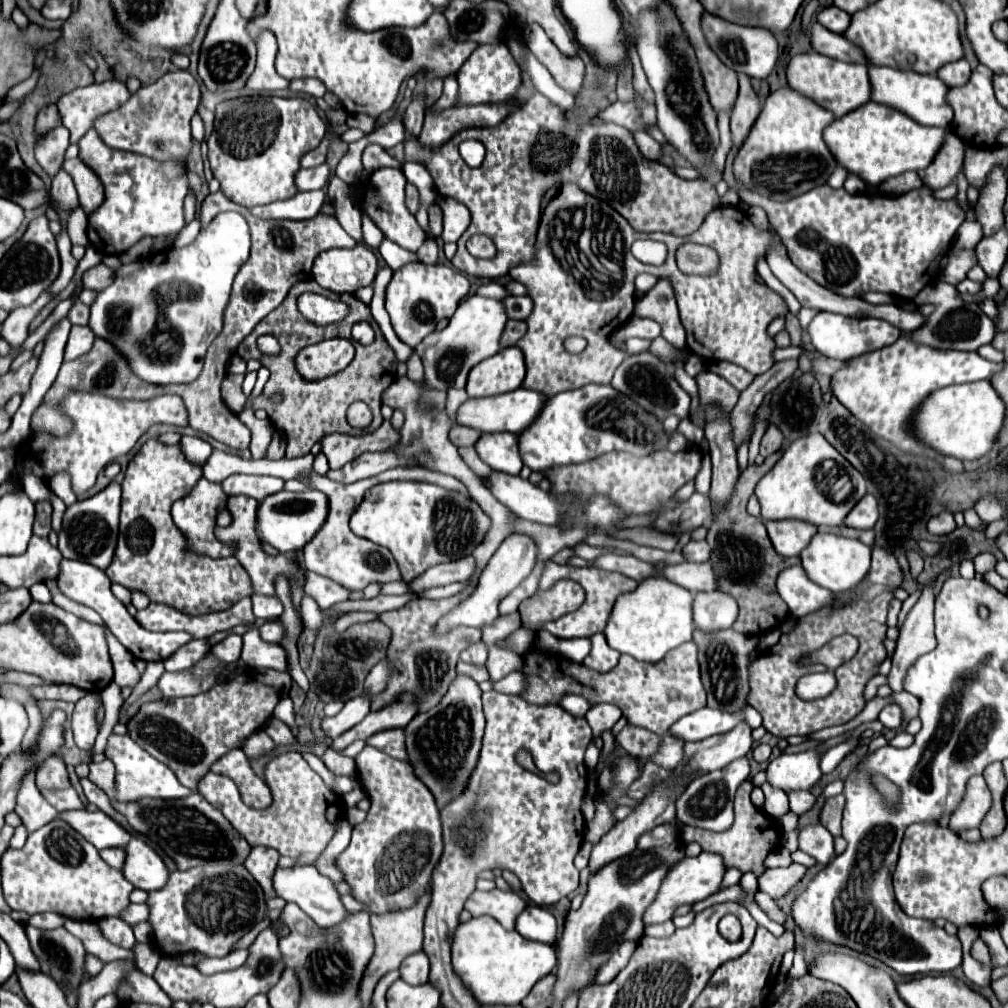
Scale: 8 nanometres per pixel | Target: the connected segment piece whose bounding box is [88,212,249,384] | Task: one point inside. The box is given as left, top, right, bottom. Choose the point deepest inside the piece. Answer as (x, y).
(199, 276)

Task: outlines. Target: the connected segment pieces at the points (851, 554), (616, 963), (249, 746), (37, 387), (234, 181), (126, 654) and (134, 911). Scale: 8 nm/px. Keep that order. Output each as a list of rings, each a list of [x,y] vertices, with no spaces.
[[[817,532],[815,538],[811,538],[807,550],[803,550],[803,554],[801,554],[801,566],[807,574],[807,578],[811,578],[815,584],[831,590],[833,594],[843,594],[849,588],[857,586],[863,580],[863,576],[869,572],[869,564],[871,564],[869,546],[865,546],[859,540],[843,538],[837,534]]]
[[[625,940],[625,942],[619,946],[619,950],[611,956],[611,960],[609,960],[605,966],[599,968],[595,982],[599,982],[599,984],[611,982],[611,980],[627,966],[627,962],[629,962],[631,954],[635,952],[637,944],[639,944],[639,940]]]
[[[257,730],[255,734],[251,734],[251,738],[247,738],[245,744],[243,744],[243,752],[245,752],[249,758],[253,758],[253,760],[263,758],[263,756],[269,754],[273,748],[275,748],[275,742],[273,742],[263,730]]]
[[[63,318],[52,327],[45,338],[45,345],[39,358],[37,370],[31,378],[31,390],[23,396],[23,402],[29,402],[29,404],[21,404],[21,408],[27,410],[29,414],[33,414],[35,406],[41,404],[43,396],[47,394],[51,384],[55,382],[59,366],[63,363],[64,348],[71,327],[71,322],[67,318]]]
[[[243,96],[217,104],[215,108],[215,128],[207,140],[209,164],[213,176],[221,184],[221,192],[227,194],[237,204],[247,208],[269,204],[275,200],[285,200],[297,194],[295,174],[301,168],[299,160],[305,152],[319,146],[325,136],[325,120],[305,98],[279,98],[279,96]]]
[[[107,630],[107,642],[109,642],[109,654],[115,666],[115,682],[123,688],[123,686],[135,686],[139,682],[139,672],[131,660],[131,652],[127,648],[123,648],[117,638]]]
[[[129,904],[125,910],[119,914],[119,918],[125,921],[130,927],[146,921],[149,917],[149,908],[145,904]]]

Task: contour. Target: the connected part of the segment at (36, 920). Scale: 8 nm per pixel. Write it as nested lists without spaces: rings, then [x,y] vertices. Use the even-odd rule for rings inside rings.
[[[45,912],[45,914],[35,914],[29,918],[29,926],[35,926],[35,928],[41,928],[41,930],[55,930],[59,926],[63,926],[65,918],[61,914],[55,914],[55,912]]]

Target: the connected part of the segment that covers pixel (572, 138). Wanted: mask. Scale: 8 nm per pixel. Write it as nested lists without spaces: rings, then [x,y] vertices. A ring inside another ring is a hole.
[[[535,92],[517,112],[509,114],[499,126],[495,128],[471,128],[455,134],[443,148],[437,152],[425,152],[417,140],[409,140],[405,144],[407,160],[425,160],[427,168],[433,176],[433,182],[439,190],[441,196],[455,198],[457,202],[465,204],[471,212],[471,224],[463,232],[463,236],[457,242],[457,254],[453,256],[453,266],[459,272],[477,276],[477,278],[495,278],[495,276],[505,276],[513,266],[527,264],[535,258],[535,236],[539,228],[539,210],[541,210],[541,198],[547,188],[553,184],[563,184],[563,182],[577,182],[585,192],[593,194],[595,198],[601,198],[609,202],[637,232],[667,232],[675,236],[689,236],[699,226],[703,224],[703,218],[719,206],[719,194],[715,188],[703,180],[683,180],[675,176],[667,166],[643,158],[639,152],[635,140],[631,134],[617,124],[605,124],[605,126],[593,126],[593,124],[569,124],[563,116],[563,112],[551,104],[543,94]],[[463,140],[479,140],[483,142],[487,154],[485,160],[479,168],[471,168],[465,164],[465,160],[459,154],[459,144]],[[473,234],[485,234],[493,240],[497,246],[497,254],[491,260],[481,260],[473,258],[465,242]]]

